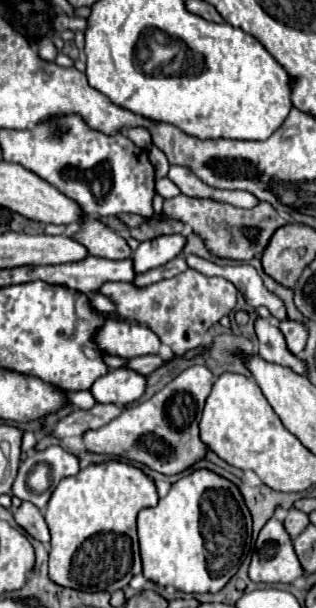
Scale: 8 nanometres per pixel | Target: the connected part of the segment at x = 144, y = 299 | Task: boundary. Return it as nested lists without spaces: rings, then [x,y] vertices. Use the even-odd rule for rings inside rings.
[[[187,269],[177,277],[157,281],[155,285],[143,289],[131,283],[105,283],[99,291],[115,303],[121,317],[149,327],[161,339],[161,343],[171,347],[171,351],[177,355],[199,347],[207,329],[215,325],[223,315],[233,311],[237,297],[235,285],[231,285],[227,279],[205,277],[195,269]]]

